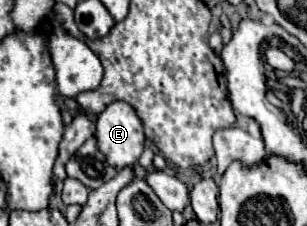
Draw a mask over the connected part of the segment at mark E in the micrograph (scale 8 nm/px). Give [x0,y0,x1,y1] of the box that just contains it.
[98,102,144,170]

